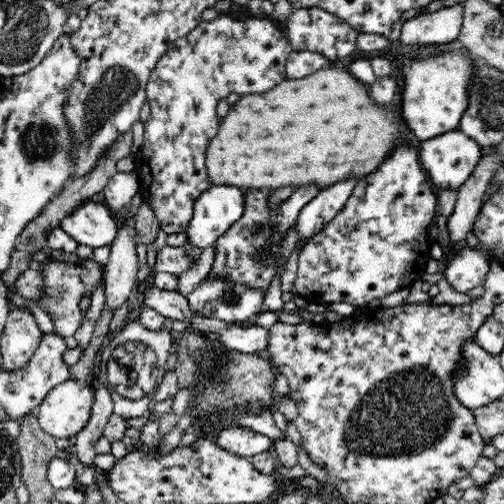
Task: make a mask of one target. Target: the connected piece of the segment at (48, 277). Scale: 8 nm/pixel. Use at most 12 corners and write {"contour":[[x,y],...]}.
{"contour":[[93,259],[41,264],[36,300],[63,338],[80,328],[81,296],[104,280]]}

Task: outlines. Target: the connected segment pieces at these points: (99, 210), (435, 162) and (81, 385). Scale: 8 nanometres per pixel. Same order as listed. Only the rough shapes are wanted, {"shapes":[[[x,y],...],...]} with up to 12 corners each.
{"shapes":[[[88,200],[60,227],[78,244],[110,246],[119,225],[104,203]],[[459,130],[417,142],[436,191],[458,192],[483,156]],[[70,378],[36,410],[54,439],[73,441],[90,420],[94,385]]]}

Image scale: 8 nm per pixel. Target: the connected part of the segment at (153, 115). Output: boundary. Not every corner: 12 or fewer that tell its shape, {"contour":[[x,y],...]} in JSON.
{"contour":[[271,17],[200,22],[146,86],[139,194],[184,232],[232,92],[287,79]]}

